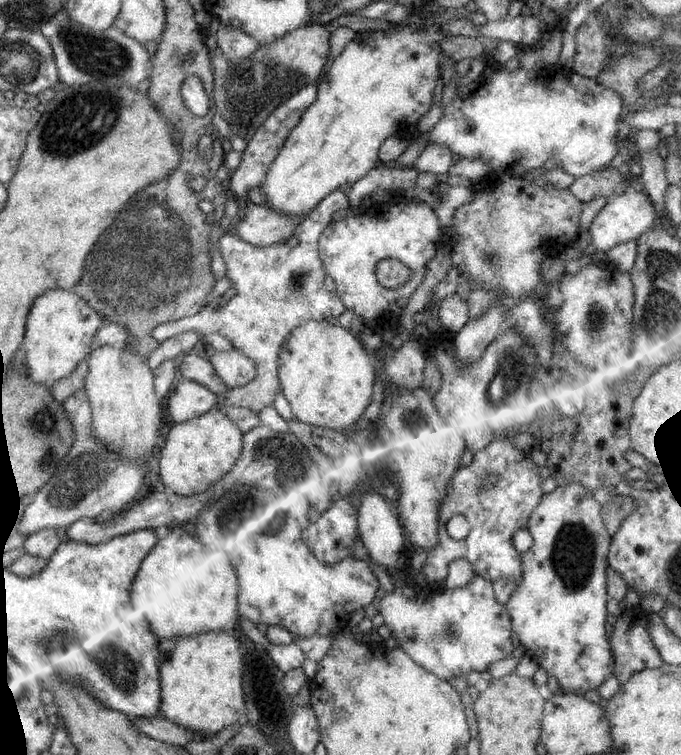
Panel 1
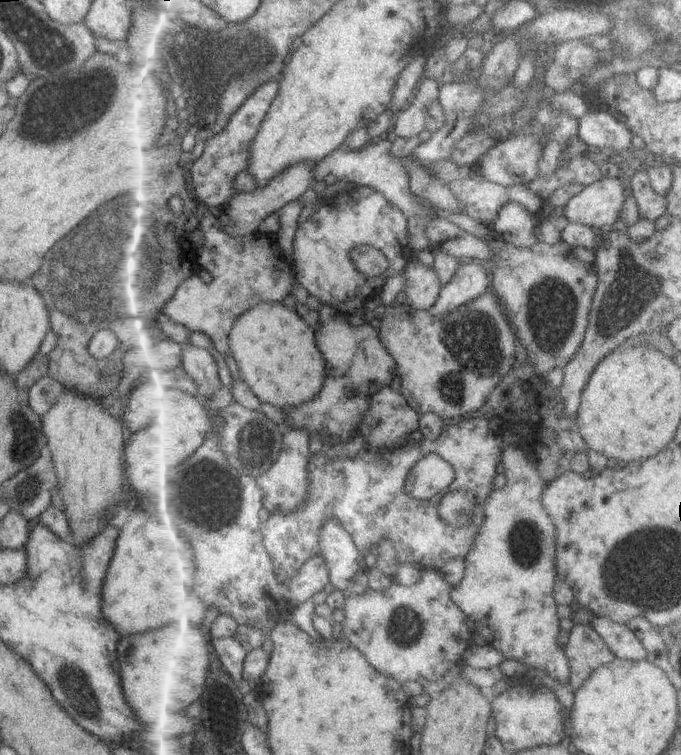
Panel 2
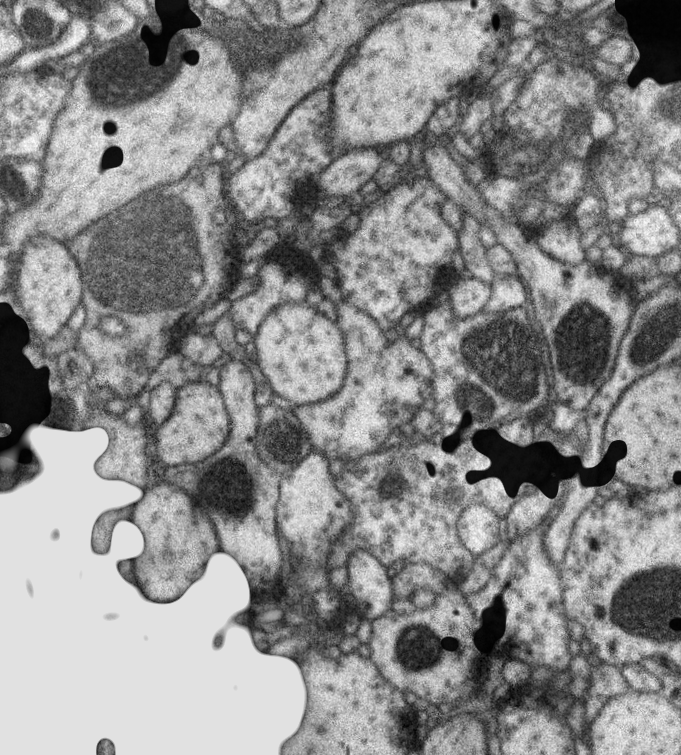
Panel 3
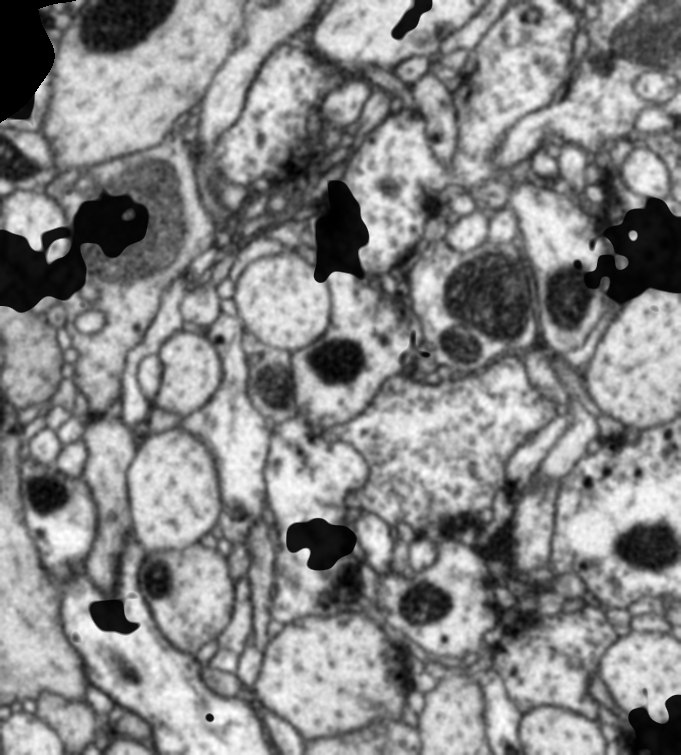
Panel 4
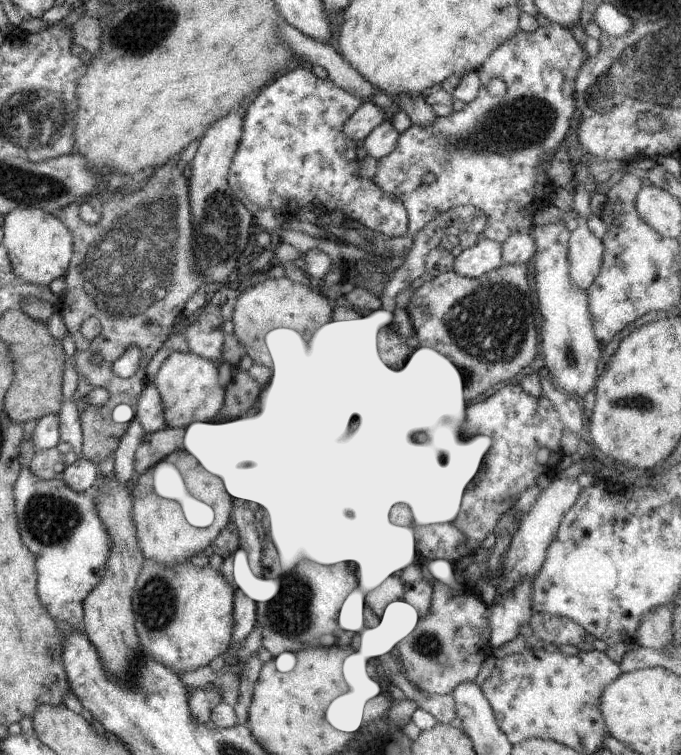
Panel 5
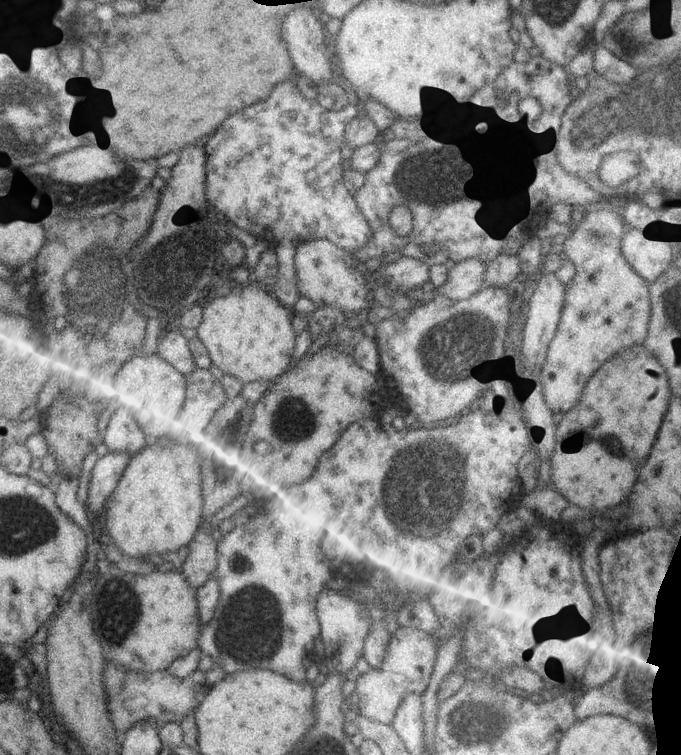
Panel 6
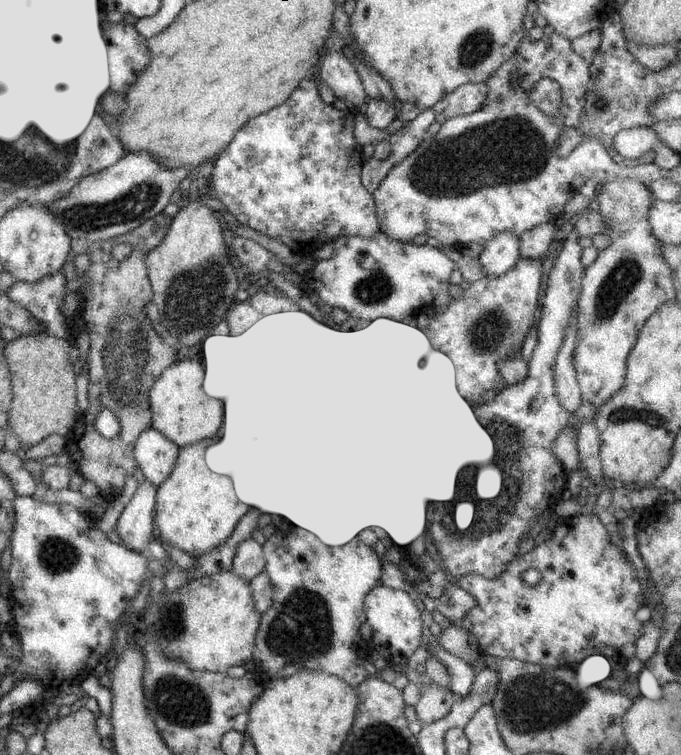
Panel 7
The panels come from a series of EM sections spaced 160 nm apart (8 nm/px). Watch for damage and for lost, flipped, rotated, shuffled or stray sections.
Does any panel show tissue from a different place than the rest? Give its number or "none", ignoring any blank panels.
none

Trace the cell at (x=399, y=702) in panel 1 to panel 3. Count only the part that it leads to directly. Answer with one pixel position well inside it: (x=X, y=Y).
(x=329, y=722)

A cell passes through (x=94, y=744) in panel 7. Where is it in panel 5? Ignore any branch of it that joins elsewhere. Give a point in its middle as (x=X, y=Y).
(x=81, y=749)

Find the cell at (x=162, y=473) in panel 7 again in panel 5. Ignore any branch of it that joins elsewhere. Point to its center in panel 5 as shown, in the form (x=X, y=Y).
(x=149, y=412)

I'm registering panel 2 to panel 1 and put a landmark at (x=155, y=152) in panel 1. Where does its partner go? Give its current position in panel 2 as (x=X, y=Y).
(x=121, y=153)

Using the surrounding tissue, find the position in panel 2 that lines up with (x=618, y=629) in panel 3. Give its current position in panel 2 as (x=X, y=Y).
(x=602, y=602)

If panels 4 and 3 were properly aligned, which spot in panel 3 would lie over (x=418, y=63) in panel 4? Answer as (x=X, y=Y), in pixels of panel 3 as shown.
(x=441, y=116)

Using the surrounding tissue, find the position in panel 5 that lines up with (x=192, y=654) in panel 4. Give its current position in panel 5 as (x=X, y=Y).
(x=183, y=681)

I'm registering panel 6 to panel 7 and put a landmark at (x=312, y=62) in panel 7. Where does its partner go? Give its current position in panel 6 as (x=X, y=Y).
(x=308, y=60)

